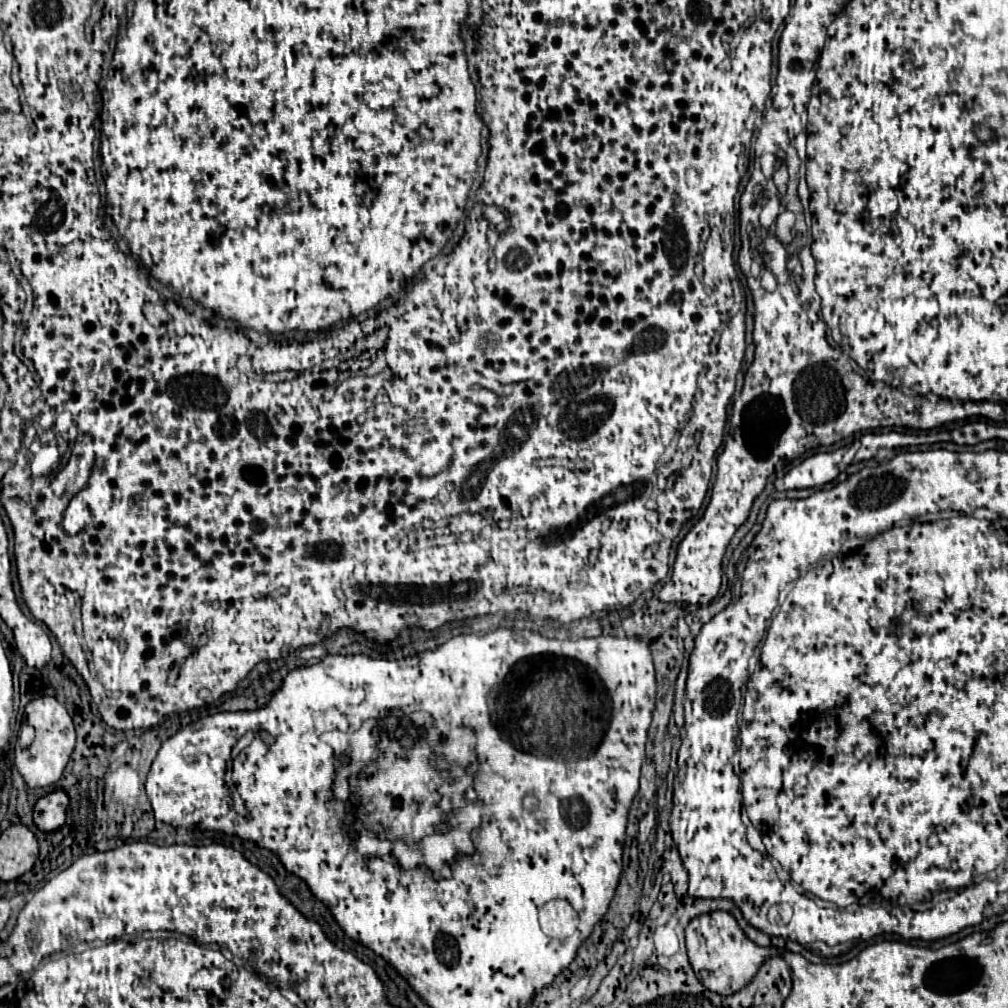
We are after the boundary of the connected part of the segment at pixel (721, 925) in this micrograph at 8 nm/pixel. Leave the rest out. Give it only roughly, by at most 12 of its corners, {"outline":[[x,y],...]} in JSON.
{"outline":[[727,911],[691,919],[685,944],[699,981],[739,991],[773,951]]}

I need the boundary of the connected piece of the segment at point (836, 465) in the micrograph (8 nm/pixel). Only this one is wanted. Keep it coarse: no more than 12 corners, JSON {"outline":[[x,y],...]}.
{"outline":[[845,447],[815,453],[775,481],[777,491],[831,483]]}

